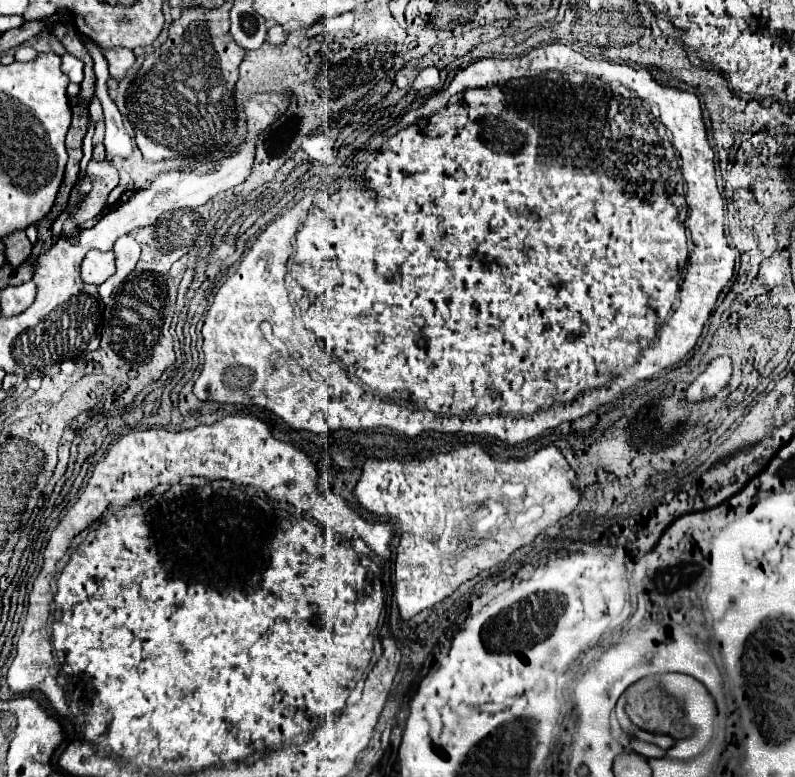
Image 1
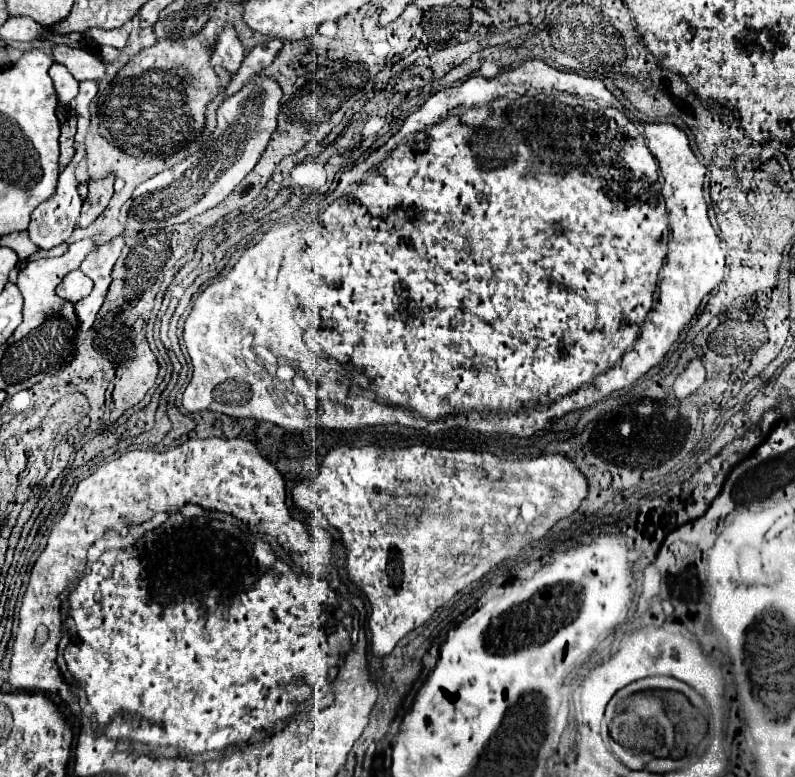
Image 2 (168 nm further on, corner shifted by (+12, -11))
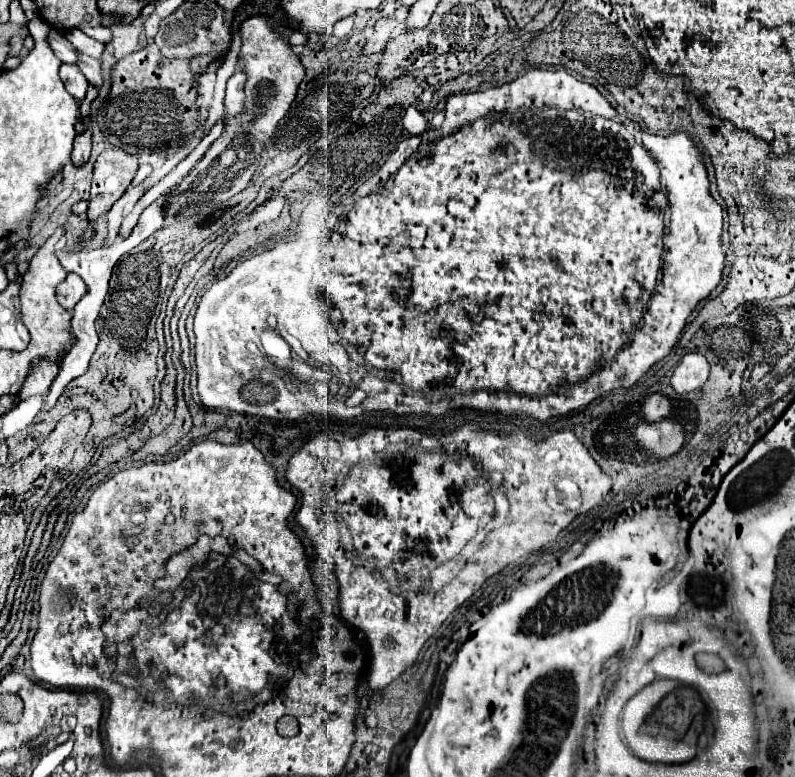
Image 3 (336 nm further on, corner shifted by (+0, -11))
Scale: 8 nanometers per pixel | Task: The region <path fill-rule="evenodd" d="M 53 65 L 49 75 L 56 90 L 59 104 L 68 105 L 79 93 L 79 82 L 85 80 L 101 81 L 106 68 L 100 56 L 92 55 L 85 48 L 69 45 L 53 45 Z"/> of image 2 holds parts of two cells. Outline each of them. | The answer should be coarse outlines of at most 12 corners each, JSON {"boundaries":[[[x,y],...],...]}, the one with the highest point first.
{"boundaries":[[[53,45],[53,63],[79,82],[101,81],[106,68],[85,48]],[[53,63],[49,75],[59,104],[79,93],[79,81],[66,67]]]}

